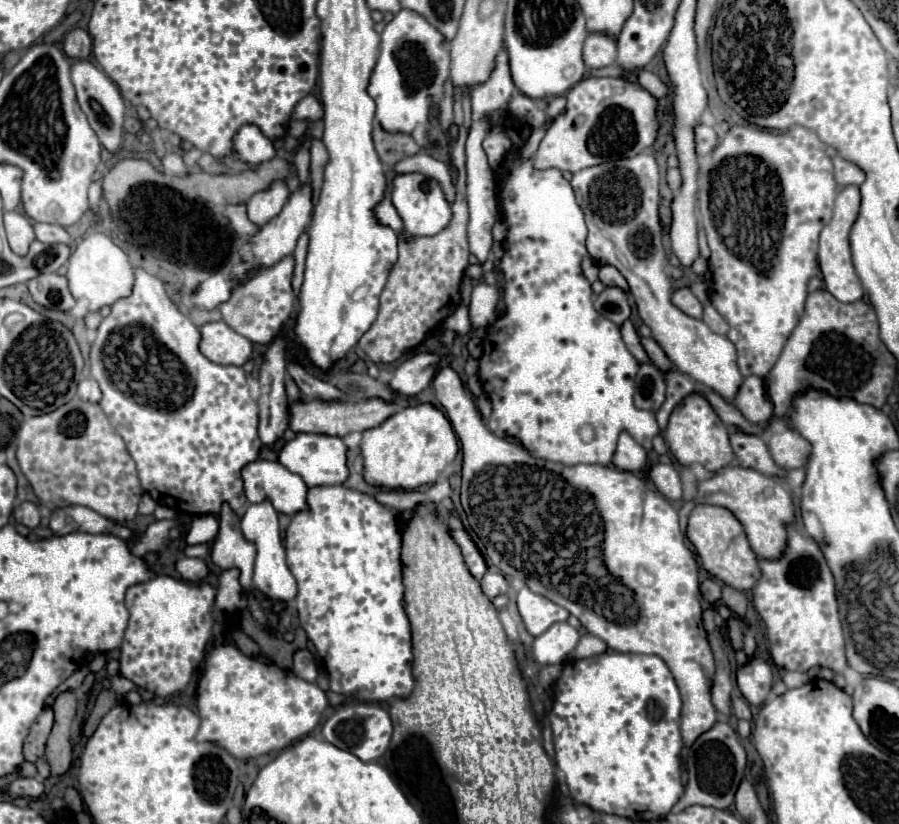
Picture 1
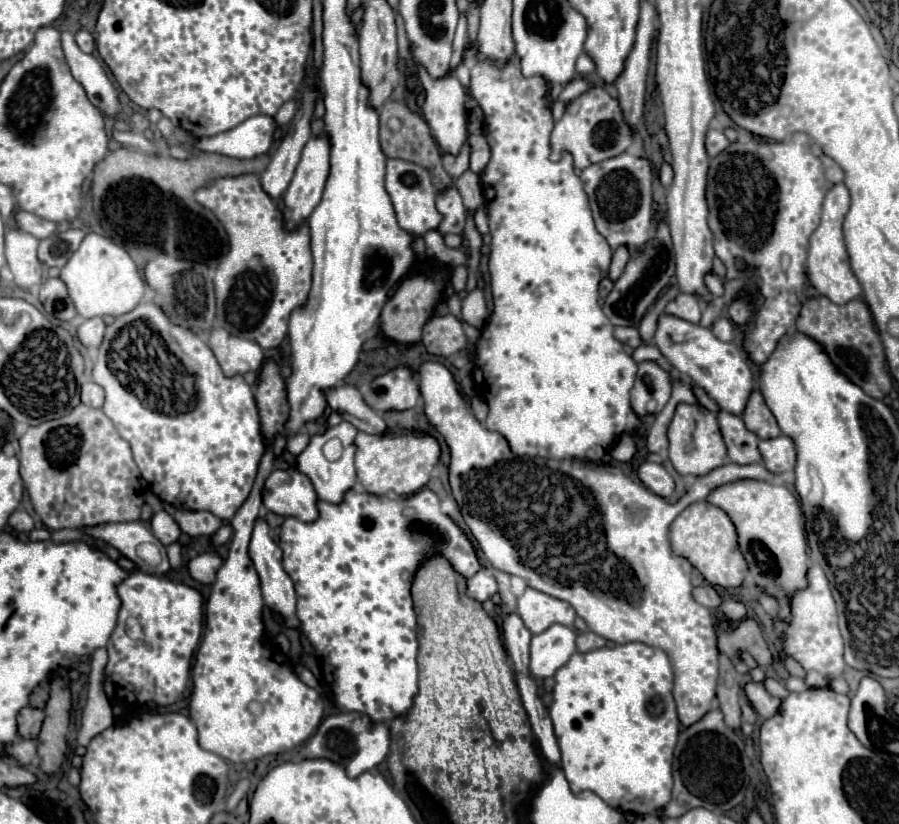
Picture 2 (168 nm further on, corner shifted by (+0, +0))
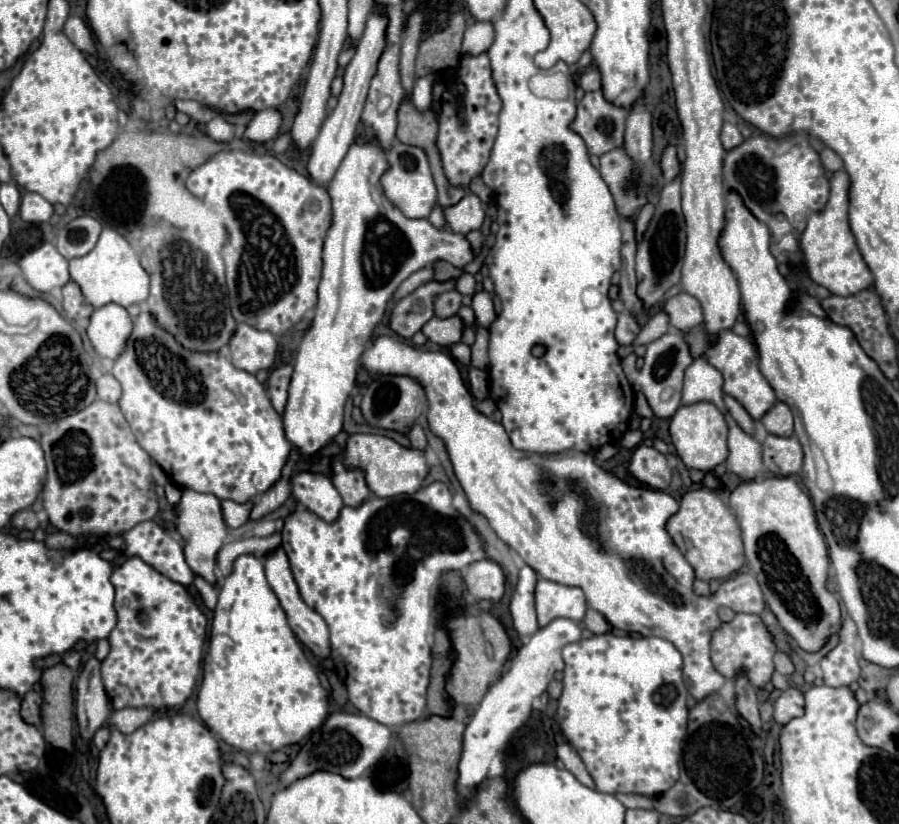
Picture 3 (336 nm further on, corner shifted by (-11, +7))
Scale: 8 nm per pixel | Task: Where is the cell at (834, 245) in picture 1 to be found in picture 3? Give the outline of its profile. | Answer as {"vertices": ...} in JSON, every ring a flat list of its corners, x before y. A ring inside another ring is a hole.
{"vertices":[[837,171,831,179,831,195,821,213,815,213,807,229,801,237,801,249,803,249,803,261,809,277,817,283,829,289,833,295,855,295,863,289,869,289,873,285,873,275,869,267,865,265,855,237,849,227,849,189,851,189,851,179,847,171]]}

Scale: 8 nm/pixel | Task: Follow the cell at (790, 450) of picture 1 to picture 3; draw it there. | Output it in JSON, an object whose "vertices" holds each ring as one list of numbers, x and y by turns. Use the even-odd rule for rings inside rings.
{"vertices":[[767,435,767,439,761,443,761,453,763,453,763,465,767,467,767,471,779,477,795,475,801,471,803,447,795,435,791,437]]}

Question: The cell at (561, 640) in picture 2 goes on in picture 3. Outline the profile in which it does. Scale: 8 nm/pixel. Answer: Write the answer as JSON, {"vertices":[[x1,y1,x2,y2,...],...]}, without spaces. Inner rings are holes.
{"vertices":[[553,619,549,625,541,627,535,635,531,635,527,645,523,645,517,657,507,665,501,679,487,691,487,695,479,703,471,723,463,733,463,755,459,761,459,781,457,781,457,791,461,793,461,797,469,797,475,791,475,787,487,777,493,757,503,751,511,735,529,717,533,699,547,689,549,681,557,671,563,671,563,657,561,657,563,647,577,641,581,641,579,623,571,619]]}

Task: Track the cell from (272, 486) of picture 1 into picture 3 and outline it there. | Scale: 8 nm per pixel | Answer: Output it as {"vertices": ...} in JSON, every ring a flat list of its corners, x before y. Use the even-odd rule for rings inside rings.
{"vertices":[[301,471,291,477,291,497,329,523,337,519,343,507,341,495,333,487,331,479,311,471]]}

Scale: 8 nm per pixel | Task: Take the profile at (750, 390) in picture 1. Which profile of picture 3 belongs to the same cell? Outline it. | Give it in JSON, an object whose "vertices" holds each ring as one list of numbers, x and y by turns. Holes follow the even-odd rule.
{"vertices":[[777,401,763,417,761,417,761,423,765,425,765,429,773,435,793,435,793,415,791,415,791,409]]}

